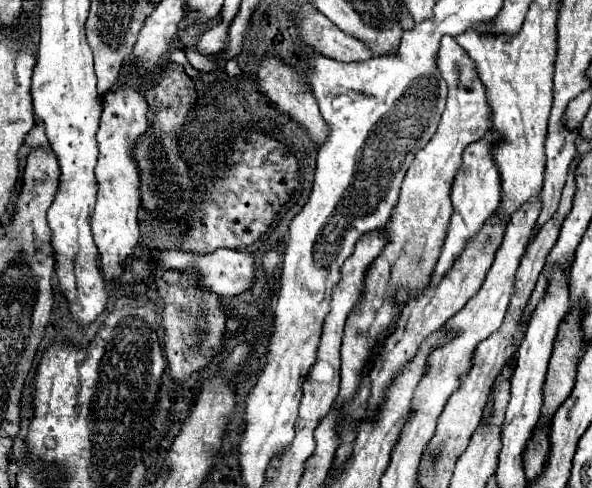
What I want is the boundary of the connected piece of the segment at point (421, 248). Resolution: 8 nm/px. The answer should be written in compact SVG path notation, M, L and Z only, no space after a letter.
M444 36L444 40L440 40L438 70L448 84L446 110L436 134L416 154L406 172L400 200L388 220L388 244L370 266L366 274L364 298L346 322L342 340L342 384L336 404L348 402L358 390L362 370L374 354L374 344L380 340L398 312L398 306L394 302L396 290L400 286L408 286L410 292L414 292L428 286L428 276L432 276L436 256L440 256L440 244L444 244L444 228L448 228L448 216L452 216L452 200L448 192L452 190L452 180L460 170L462 152L468 144L480 140L488 132L488 98L484 96L484 86L476 76L476 66L472 64L472 60L468 60L468 54L456 44L452 36Z

